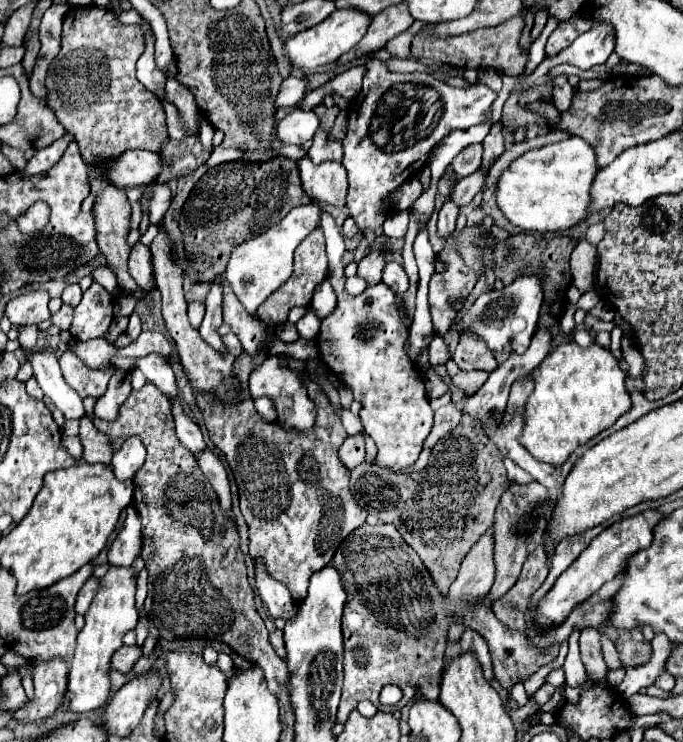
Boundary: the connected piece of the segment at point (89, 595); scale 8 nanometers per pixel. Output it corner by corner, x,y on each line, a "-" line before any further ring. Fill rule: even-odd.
89,578
89,580
85,582
85,586
81,588
79,596
77,596
75,610
77,610
79,614
85,614
85,612
89,610
89,604
91,604
93,596
97,594
97,590
99,590
99,578

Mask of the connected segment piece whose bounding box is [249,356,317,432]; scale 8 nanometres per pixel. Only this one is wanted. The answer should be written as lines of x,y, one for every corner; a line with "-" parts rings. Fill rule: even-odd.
267,356
263,364
255,366
249,376
249,394
251,398
267,396
273,400
275,410
277,410
277,424
281,424
281,428
307,432
315,426
317,410
315,410
315,402
307,396
305,380
307,380
305,372
297,372
297,370
291,370
289,366
283,366
277,356

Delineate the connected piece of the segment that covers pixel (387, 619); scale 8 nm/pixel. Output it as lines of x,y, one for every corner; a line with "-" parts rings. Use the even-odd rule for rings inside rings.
363,524
357,530
353,530
353,534
345,538
345,542
341,542
331,564
341,574
343,588
355,592
347,600
343,610
345,682
341,704
337,710
337,722
343,724
349,712
357,708
361,700
371,700
381,712
401,710
407,702
415,698
415,690
421,690
421,694
429,700
437,700
441,670
444,668
447,630
452,623
460,622
460,619
457,616
449,617
445,596
441,596
435,586
427,586
429,570
425,570
425,564
415,554
415,550
405,544
405,540
401,538
401,534
393,524
377,524
377,526
-
385,684
395,684
401,688
403,698
399,700
397,706
383,706
379,702
379,692

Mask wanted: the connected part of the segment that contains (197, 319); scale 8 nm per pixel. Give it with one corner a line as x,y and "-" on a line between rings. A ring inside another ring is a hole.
193,301
188,303
187,315
191,326
193,326
193,328
195,329
198,329
203,318
202,308
200,308
199,301

